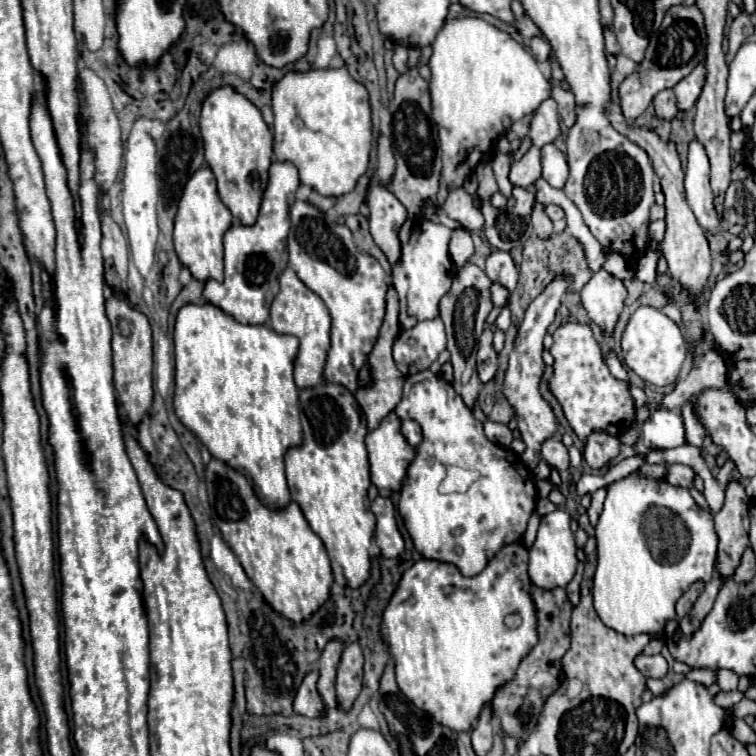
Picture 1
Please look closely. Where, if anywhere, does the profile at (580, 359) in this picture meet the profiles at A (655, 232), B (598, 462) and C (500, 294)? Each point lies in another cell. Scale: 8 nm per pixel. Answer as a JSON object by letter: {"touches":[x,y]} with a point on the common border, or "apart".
{"A":"apart","B":{"touches":[603,432]},"C":"apart"}

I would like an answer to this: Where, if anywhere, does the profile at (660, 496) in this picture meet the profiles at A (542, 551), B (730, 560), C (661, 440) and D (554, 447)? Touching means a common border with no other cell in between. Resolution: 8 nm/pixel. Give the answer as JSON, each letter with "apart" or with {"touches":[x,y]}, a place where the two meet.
{"A":"apart","B":{"touches":[717,543]},"C":"apart","D":"apart"}

